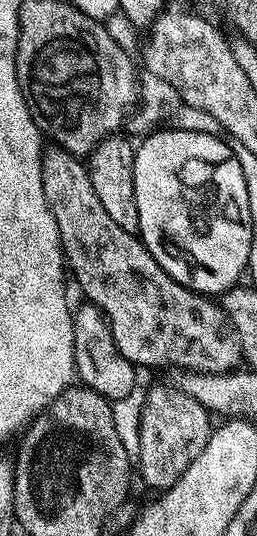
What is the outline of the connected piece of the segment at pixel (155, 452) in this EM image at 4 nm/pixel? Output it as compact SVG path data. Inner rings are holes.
M170 384L156 386L147 391L145 406L140 418L138 432L138 478L145 482L152 492L163 492L172 487L194 464L198 452L206 448L208 436L214 426L210 415L198 400L190 400L186 392L178 392Z

